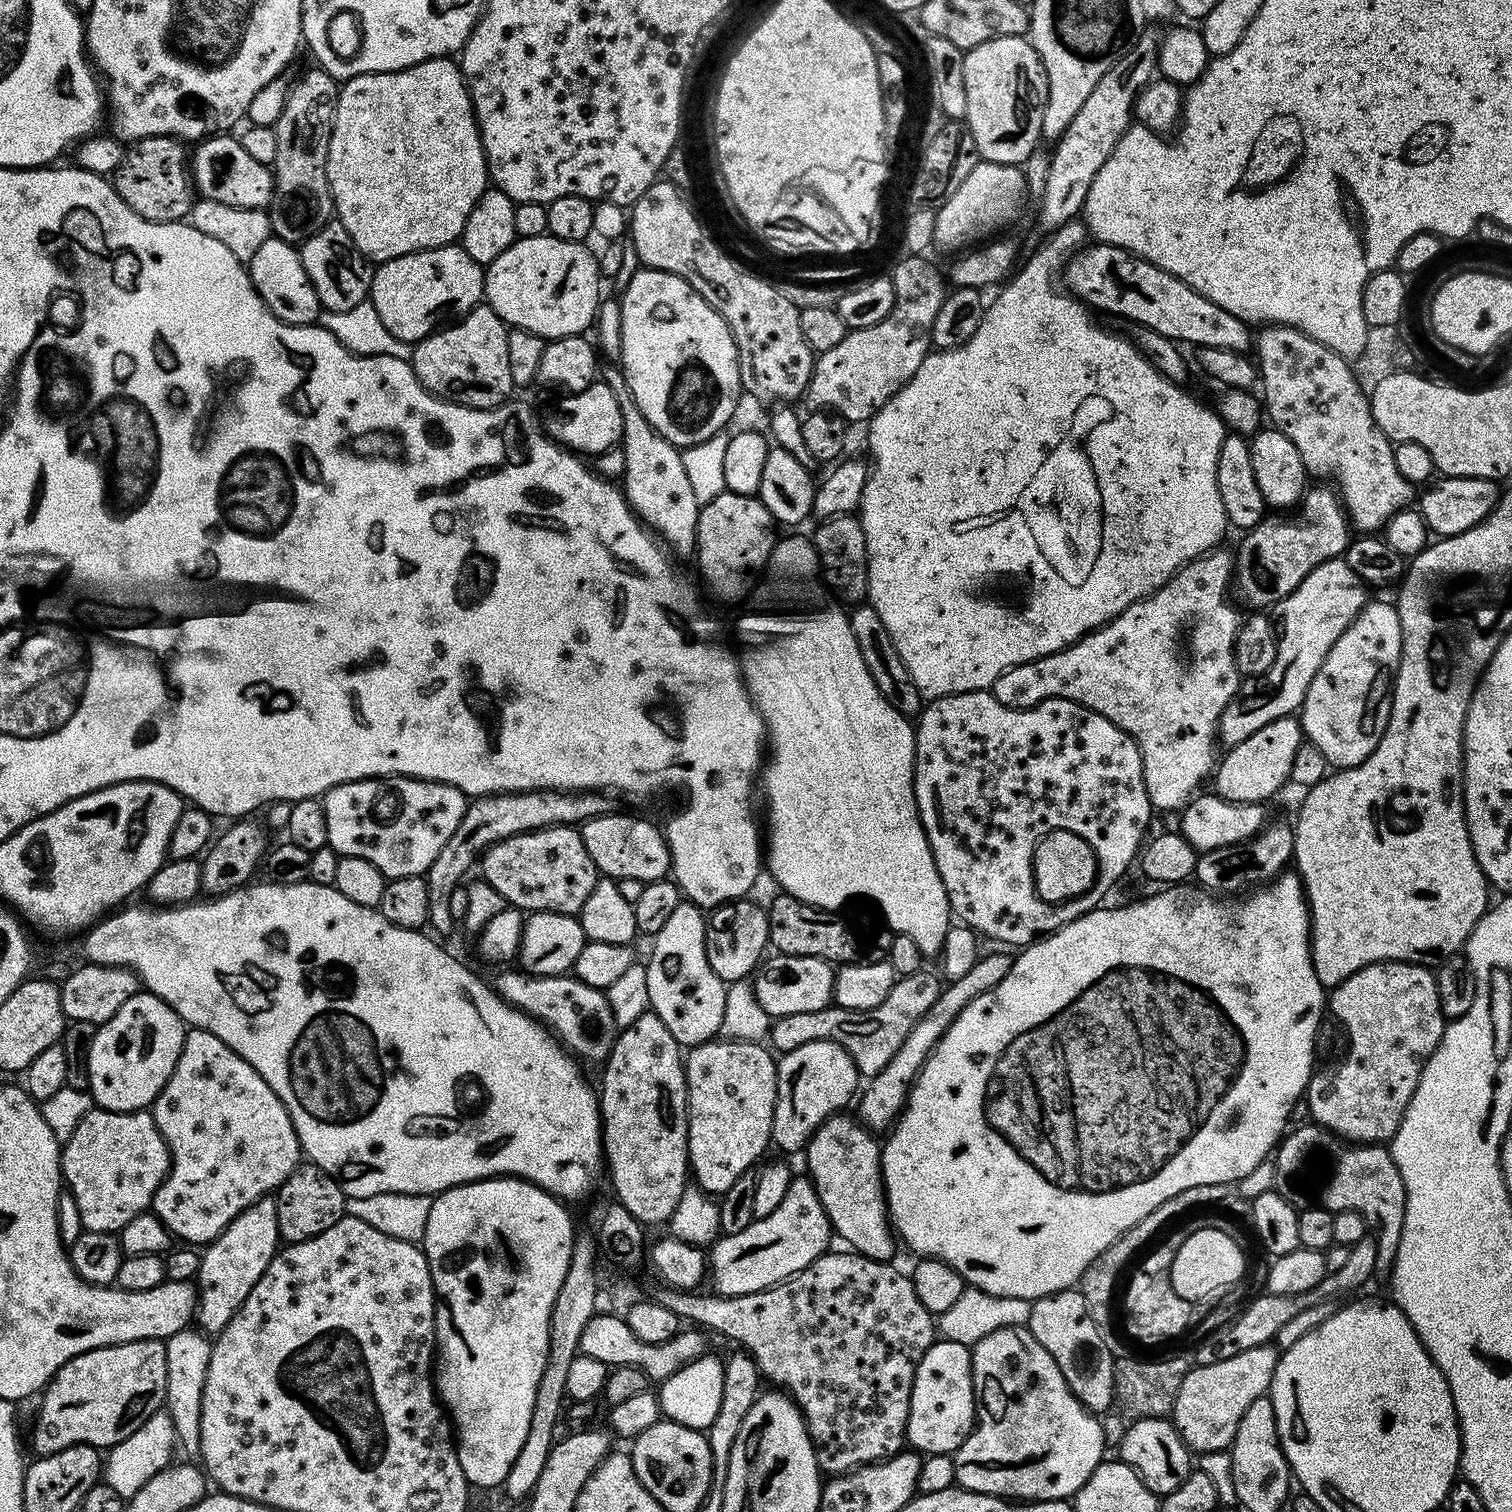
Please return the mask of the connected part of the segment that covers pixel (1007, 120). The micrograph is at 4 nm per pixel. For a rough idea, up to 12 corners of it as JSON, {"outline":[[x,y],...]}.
{"outline":[[1031,39],[964,52],[981,161],[1041,147],[1048,76]]}

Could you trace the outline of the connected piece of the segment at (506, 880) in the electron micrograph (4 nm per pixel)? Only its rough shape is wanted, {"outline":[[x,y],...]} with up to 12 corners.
{"outline":[[579,827],[491,844],[478,872],[505,905],[576,916],[598,879]]}

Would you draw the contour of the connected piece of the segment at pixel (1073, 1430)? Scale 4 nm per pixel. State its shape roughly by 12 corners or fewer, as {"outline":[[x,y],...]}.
{"outline":[[1027,1326],[971,1345],[956,1484],[1075,1497],[1104,1428]]}

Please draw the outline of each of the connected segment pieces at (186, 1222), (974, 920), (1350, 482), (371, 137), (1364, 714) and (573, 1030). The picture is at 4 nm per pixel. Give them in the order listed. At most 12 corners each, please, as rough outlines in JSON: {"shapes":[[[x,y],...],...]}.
{"shapes":[[[185,1031],[150,1208],[211,1244],[301,1163],[278,1094]],[[928,700],[961,925],[1036,943],[1145,843],[1142,754],[1069,700]],[[1254,336],[1262,408],[1357,533],[1413,503],[1351,363]],[[459,63],[343,81],[328,185],[369,261],[490,186]],[[1395,603],[1364,605],[1298,713],[1336,770],[1386,730],[1400,665]],[[504,972],[497,994],[581,1061],[618,1027],[601,989],[572,974]]]}

